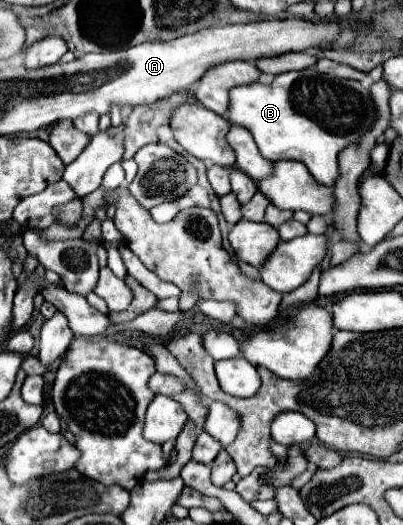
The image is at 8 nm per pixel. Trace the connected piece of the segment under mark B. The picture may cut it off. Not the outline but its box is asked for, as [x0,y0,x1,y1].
[227,68,377,186]

